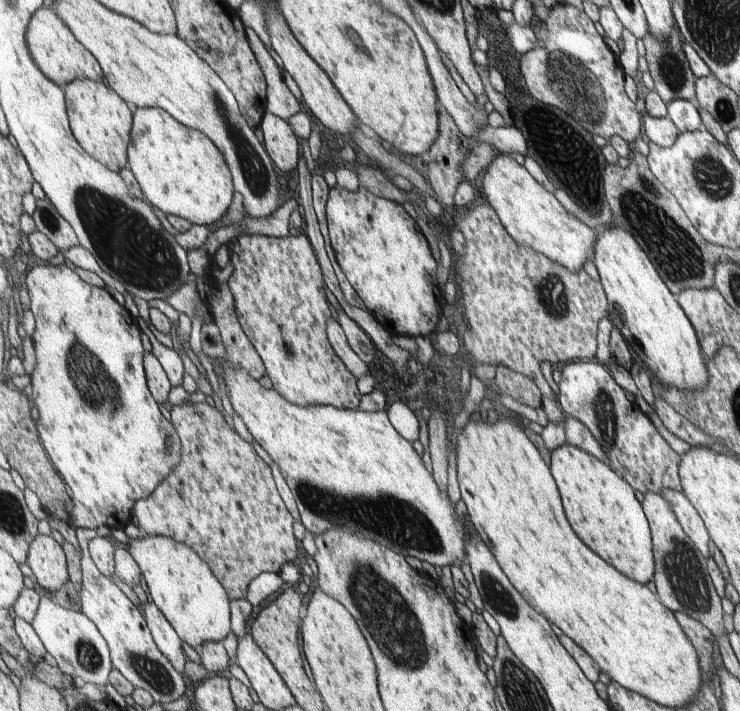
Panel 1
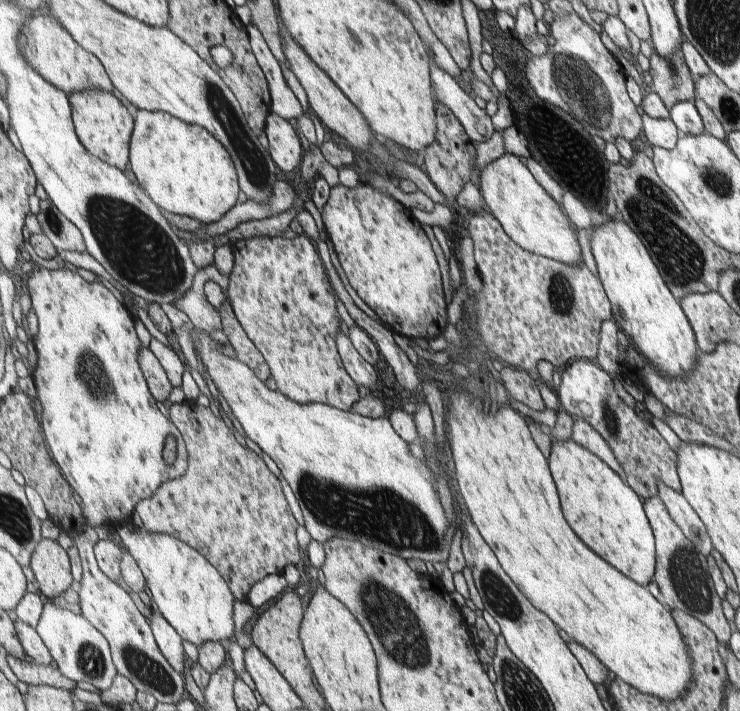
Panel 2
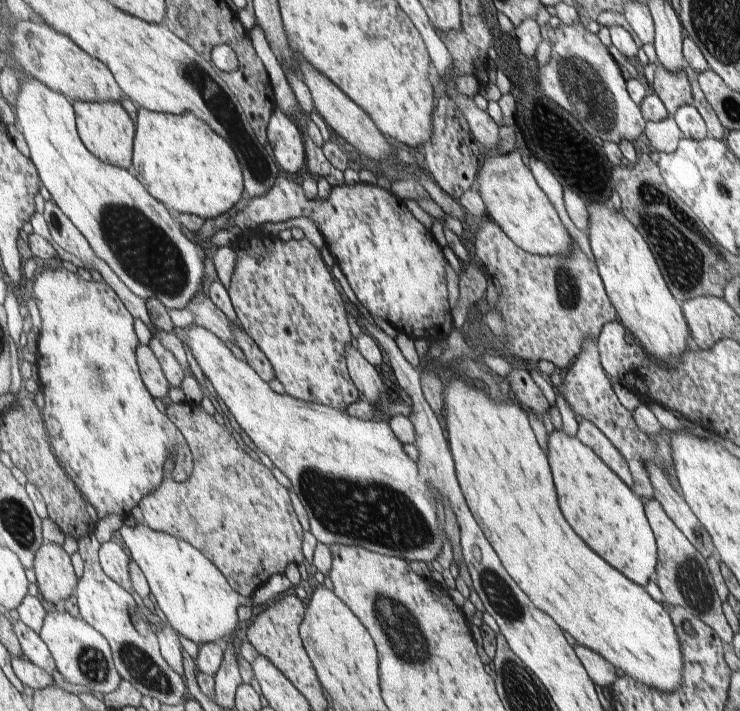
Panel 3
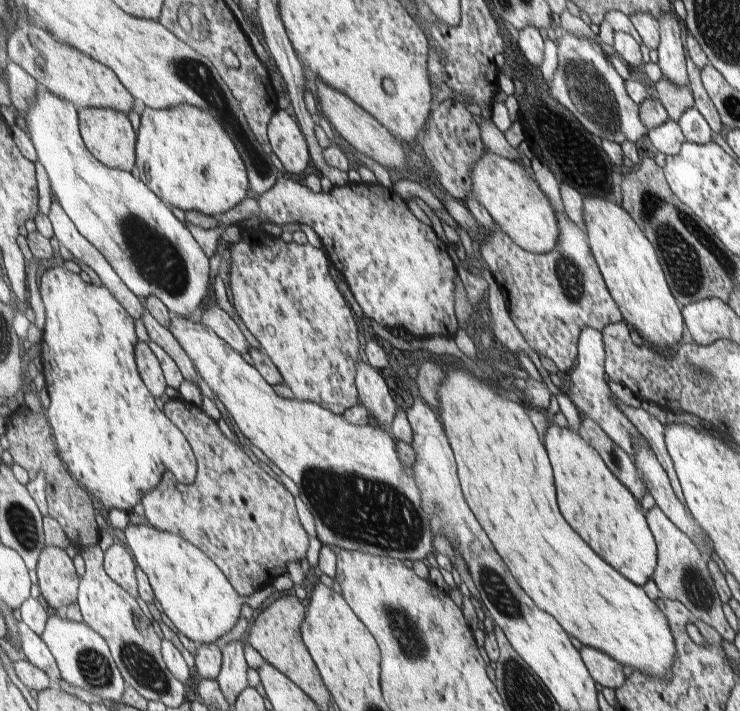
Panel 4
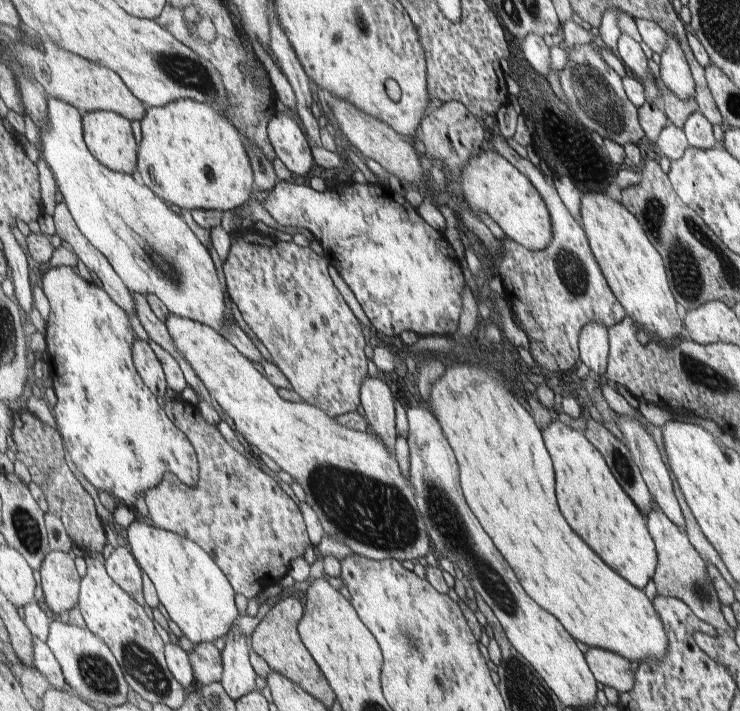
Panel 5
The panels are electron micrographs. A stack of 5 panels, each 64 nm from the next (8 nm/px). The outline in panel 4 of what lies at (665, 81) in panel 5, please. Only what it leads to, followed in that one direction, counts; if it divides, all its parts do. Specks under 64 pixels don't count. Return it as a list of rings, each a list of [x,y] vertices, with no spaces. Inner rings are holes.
[[[662,13],[657,17],[660,22],[661,44],[658,48],[658,65],[663,76],[673,84],[688,86],[688,74],[686,71],[684,46],[682,42],[680,20],[671,15]]]

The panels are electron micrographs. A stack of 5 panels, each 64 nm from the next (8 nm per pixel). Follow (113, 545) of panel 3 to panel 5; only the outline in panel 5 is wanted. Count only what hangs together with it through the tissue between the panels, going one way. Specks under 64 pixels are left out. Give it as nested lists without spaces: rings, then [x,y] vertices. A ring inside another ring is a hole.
[[[118,547],[106,559],[106,567],[119,586],[128,592],[139,604],[149,606],[144,593],[144,570],[132,550]]]

